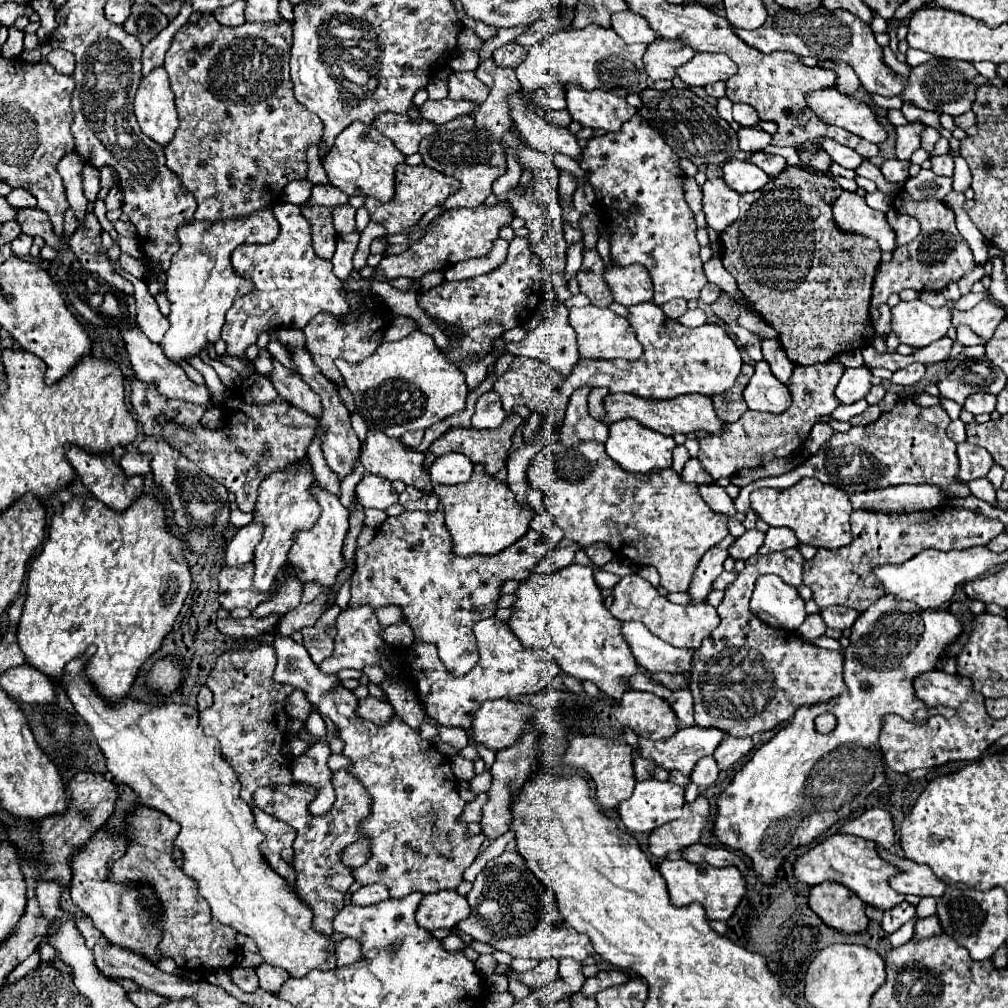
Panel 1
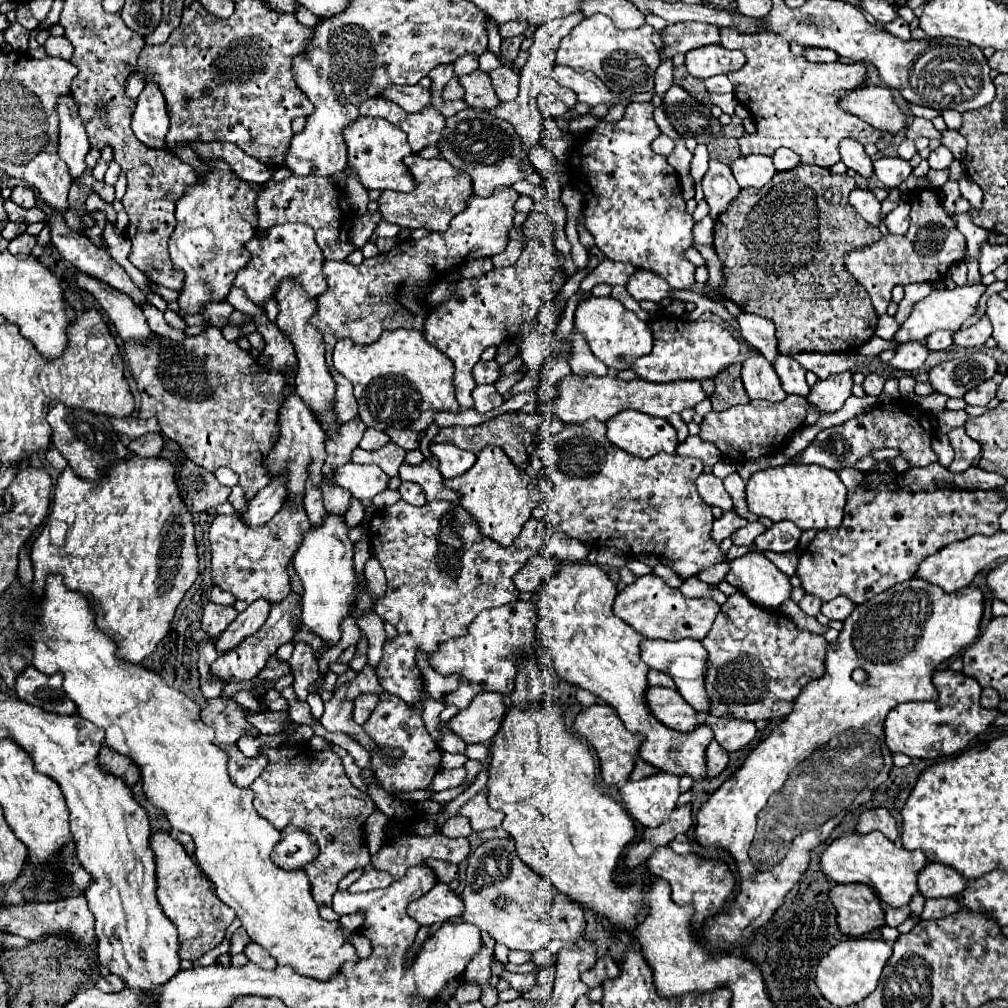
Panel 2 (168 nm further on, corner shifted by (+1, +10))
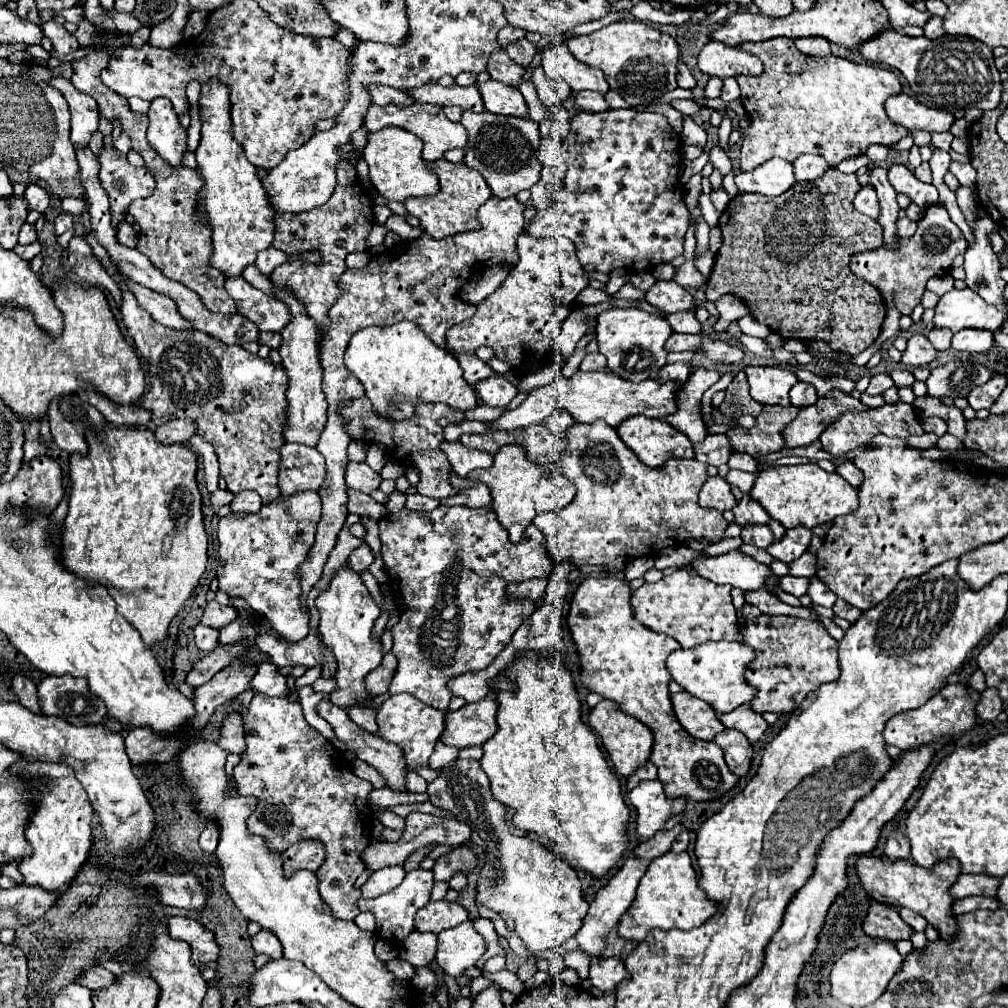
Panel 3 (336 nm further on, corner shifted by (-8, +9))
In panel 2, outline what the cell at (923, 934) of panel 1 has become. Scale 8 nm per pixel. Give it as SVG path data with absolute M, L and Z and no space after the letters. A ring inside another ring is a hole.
M935 898L935 900L927 900L925 902L925 910L921 914L923 920L931 920L931 918L945 918L953 912L961 910L961 904L957 902L957 898Z

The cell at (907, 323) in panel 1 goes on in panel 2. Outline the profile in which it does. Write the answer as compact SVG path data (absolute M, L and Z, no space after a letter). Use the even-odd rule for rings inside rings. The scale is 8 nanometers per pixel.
M973 284L973 286L957 286L955 290L933 290L927 298L917 302L911 310L911 316L905 320L905 324L897 330L897 334L891 338L893 342L909 342L909 340L925 340L935 330L959 330L961 324L971 318L979 308L979 298L985 292L985 284Z

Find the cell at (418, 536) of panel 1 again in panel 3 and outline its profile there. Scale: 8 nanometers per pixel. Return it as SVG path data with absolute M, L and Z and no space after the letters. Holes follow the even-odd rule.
M440 505L430 513L404 507L398 513L384 515L378 521L378 527L382 559L388 579L394 581L396 589L392 591L400 609L400 621L392 627L392 651L398 659L398 667L390 683L390 693L410 693L430 707L448 709L450 691L446 689L446 681L460 673L488 667L522 621L534 613L536 607L530 599L510 599L506 587L532 577L550 577L554 565L550 555L546 555L546 537L538 527L530 525L520 543L512 543L492 509L446 505Z

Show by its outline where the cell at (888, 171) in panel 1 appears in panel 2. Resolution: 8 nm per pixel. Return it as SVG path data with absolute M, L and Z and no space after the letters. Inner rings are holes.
M895 156L895 158L877 158L875 162L875 176L891 190L897 188L903 180L907 180L907 176L911 174L911 166L907 160Z

